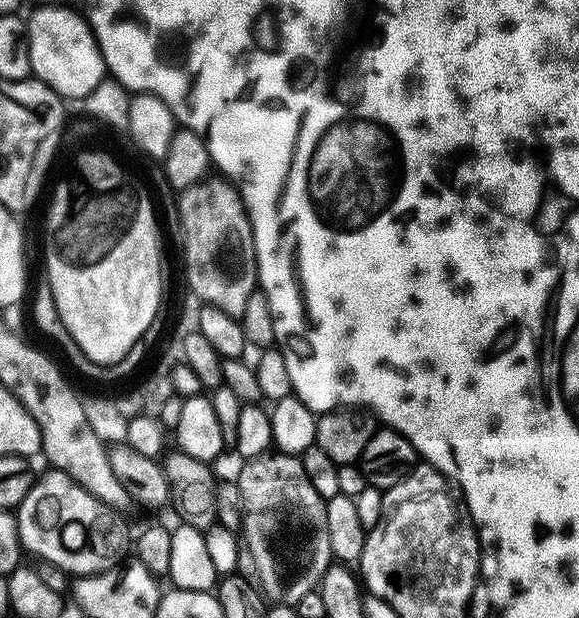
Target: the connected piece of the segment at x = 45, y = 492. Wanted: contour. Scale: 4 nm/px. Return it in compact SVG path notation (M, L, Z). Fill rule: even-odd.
M47 469L17 508L19 539L30 554L39 555L40 560L51 562L68 576L100 575L124 562L133 547L133 531L115 509L90 495L64 471Z

